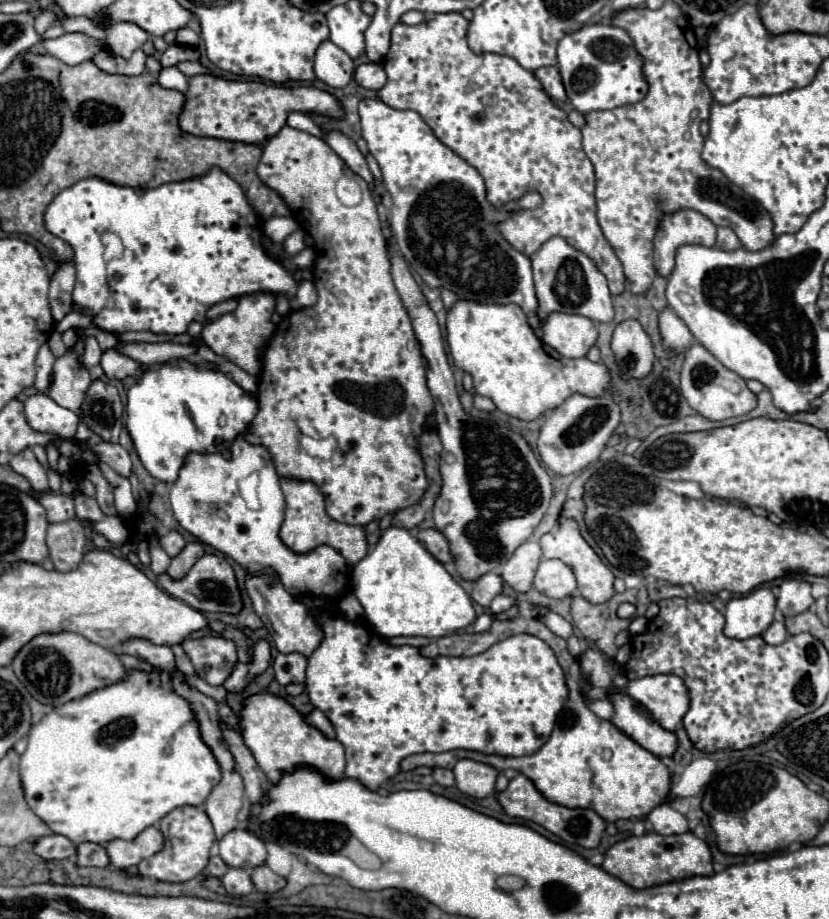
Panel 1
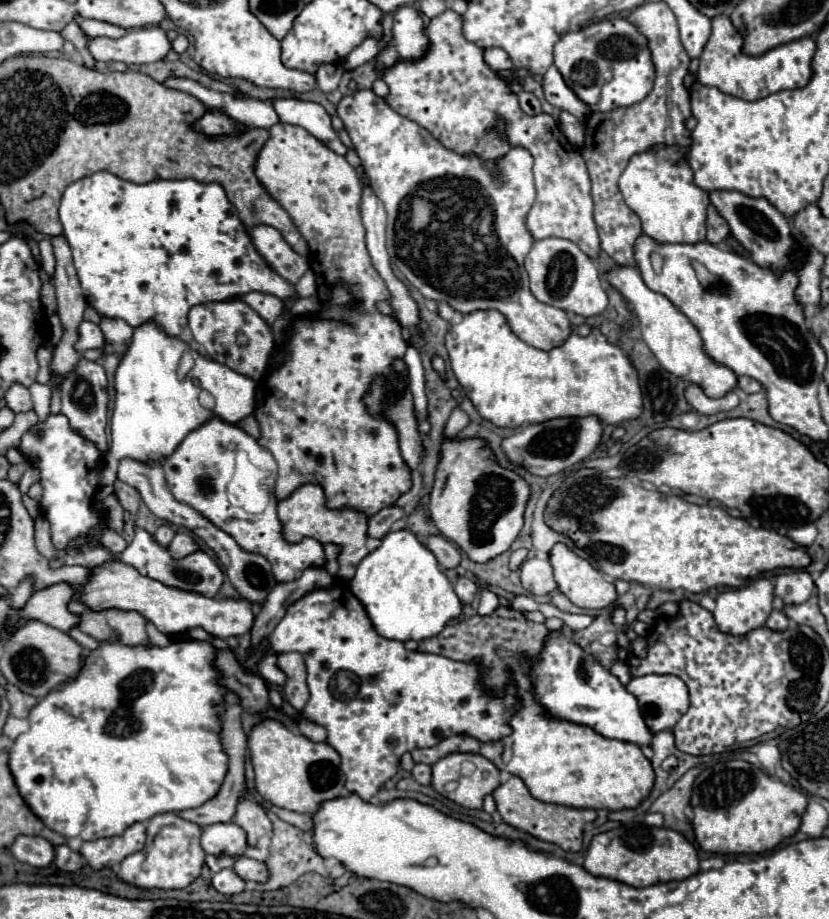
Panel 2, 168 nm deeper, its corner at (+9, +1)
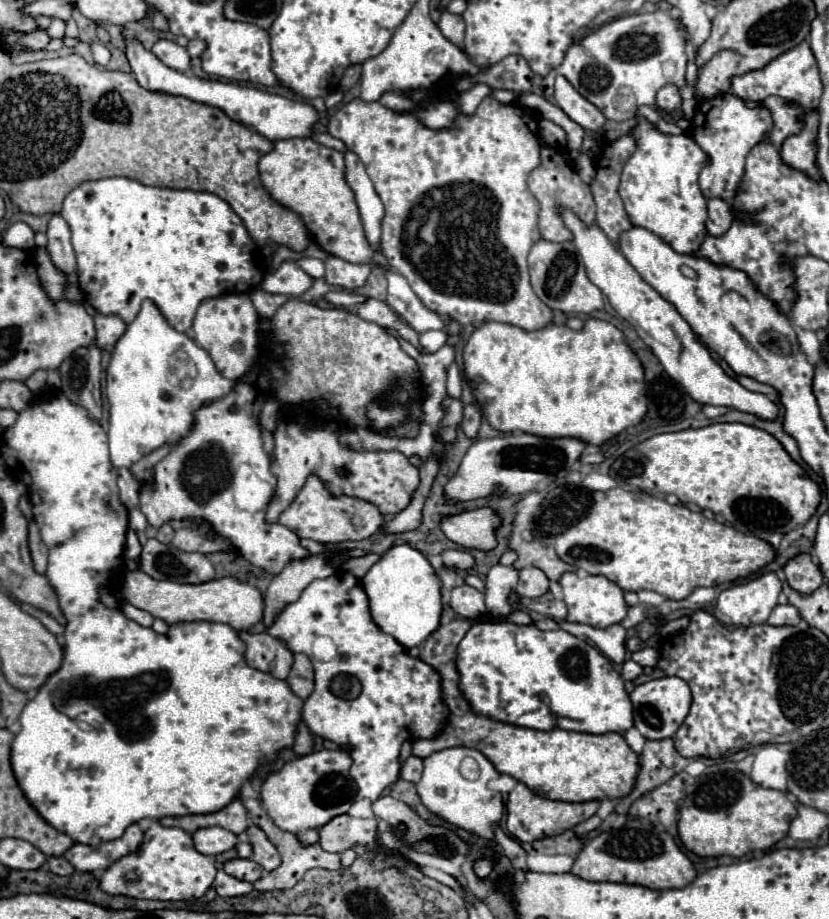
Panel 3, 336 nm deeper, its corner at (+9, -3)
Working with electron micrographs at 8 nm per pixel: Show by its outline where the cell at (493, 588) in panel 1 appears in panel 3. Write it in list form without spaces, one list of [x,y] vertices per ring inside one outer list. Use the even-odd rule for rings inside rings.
[[[460,585],[460,587],[454,587],[452,589],[452,595],[450,595],[450,607],[476,621],[476,619],[482,619],[486,615],[486,605],[484,605],[484,595],[474,589],[474,587],[468,587],[468,585]]]

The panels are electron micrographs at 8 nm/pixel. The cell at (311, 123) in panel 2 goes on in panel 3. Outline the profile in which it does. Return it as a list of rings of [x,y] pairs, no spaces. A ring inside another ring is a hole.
[[[124,27],[122,31],[124,43],[126,43],[126,59],[132,67],[132,73],[138,81],[140,87],[148,91],[158,91],[158,93],[168,93],[168,95],[180,95],[210,107],[222,109],[232,121],[238,121],[242,125],[254,127],[258,133],[268,137],[270,141],[282,141],[282,139],[292,139],[292,137],[310,137],[312,135],[312,125],[318,121],[320,113],[302,101],[292,101],[280,95],[272,95],[254,87],[242,87],[238,83],[228,83],[228,81],[214,81],[214,79],[202,79],[196,75],[186,75],[182,71],[170,69],[164,65],[152,51],[144,49],[144,45],[136,39],[134,31],[130,27]]]

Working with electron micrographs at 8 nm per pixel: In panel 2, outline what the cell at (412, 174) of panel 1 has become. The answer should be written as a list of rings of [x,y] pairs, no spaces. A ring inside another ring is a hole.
[[[356,91],[344,97],[338,105],[338,117],[344,121],[374,193],[386,207],[386,247],[392,257],[392,265],[426,299],[444,301],[456,311],[462,311],[462,315],[478,309],[496,309],[506,315],[512,331],[528,345],[542,351],[564,345],[572,335],[572,325],[566,311],[540,303],[530,293],[524,271],[524,257],[534,243],[524,227],[524,217],[536,199],[532,155],[522,147],[512,149],[500,161],[502,177],[494,179],[486,173],[478,157],[462,157],[442,147],[442,143],[436,141],[424,127],[394,113],[386,101],[372,91]]]

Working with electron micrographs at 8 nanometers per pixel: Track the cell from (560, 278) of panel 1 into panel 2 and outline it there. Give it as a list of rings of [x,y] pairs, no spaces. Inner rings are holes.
[[[546,237],[534,241],[524,267],[530,277],[530,291],[542,303],[560,307],[564,311],[574,311],[582,317],[600,315],[608,305],[608,297],[594,261],[586,253],[582,253],[576,243],[568,239]]]

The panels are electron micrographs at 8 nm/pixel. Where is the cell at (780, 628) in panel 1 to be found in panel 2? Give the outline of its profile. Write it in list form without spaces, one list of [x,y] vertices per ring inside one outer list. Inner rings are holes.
[[[772,611],[770,617],[766,619],[766,627],[772,631],[786,631],[788,625],[790,625],[790,621],[782,611]]]

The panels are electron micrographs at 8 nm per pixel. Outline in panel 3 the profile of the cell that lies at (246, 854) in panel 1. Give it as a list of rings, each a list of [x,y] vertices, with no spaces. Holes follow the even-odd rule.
[[[204,827],[198,829],[192,835],[194,847],[204,853],[204,855],[220,855],[224,851],[234,849],[234,845],[238,843],[238,837],[234,837],[234,833],[230,833],[228,829],[218,829],[218,827]]]

